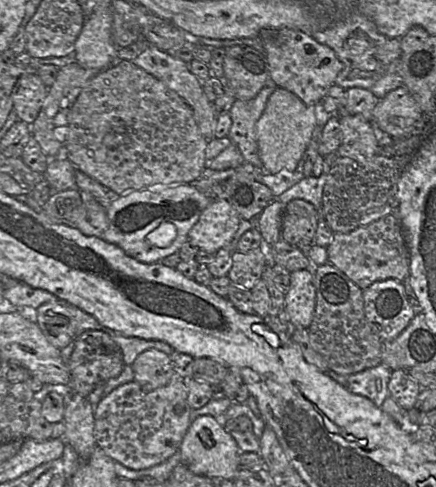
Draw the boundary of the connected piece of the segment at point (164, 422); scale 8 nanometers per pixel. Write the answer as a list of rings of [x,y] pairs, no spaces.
[[[175,377],[167,385],[151,391],[145,391],[136,381],[116,387],[94,408],[96,445],[115,462],[133,470],[160,464],[180,451],[191,424],[185,380]]]

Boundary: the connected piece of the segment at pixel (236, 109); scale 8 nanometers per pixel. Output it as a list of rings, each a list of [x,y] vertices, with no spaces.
[[[268,77],[265,86],[251,100],[236,100],[229,111],[232,125],[228,137],[234,143],[246,163],[262,168],[256,137],[256,123],[263,114],[270,95],[277,85]]]

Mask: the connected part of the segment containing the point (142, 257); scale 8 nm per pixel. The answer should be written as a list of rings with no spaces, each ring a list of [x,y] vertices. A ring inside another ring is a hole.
[[[191,183],[158,185],[115,196],[107,205],[108,227],[102,238],[144,263],[157,263],[179,252],[188,233],[212,200]]]

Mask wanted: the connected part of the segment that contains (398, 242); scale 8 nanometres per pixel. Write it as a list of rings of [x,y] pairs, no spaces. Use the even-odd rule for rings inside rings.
[[[389,214],[349,233],[334,233],[326,247],[328,263],[341,270],[361,290],[386,279],[403,282],[410,275],[410,256],[397,214]]]

